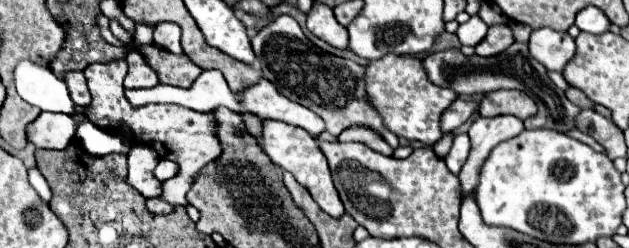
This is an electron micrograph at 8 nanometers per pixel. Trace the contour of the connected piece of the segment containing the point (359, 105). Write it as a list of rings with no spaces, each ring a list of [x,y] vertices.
[[[280,16],[268,22],[268,26],[252,38],[252,48],[260,58],[264,78],[270,80],[280,94],[318,114],[326,122],[326,130],[332,136],[340,136],[342,130],[352,126],[364,126],[380,134],[394,150],[400,146],[398,138],[392,136],[384,124],[380,124],[380,116],[376,116],[364,100],[364,68],[352,60],[344,60],[316,48],[304,36],[294,18]]]

